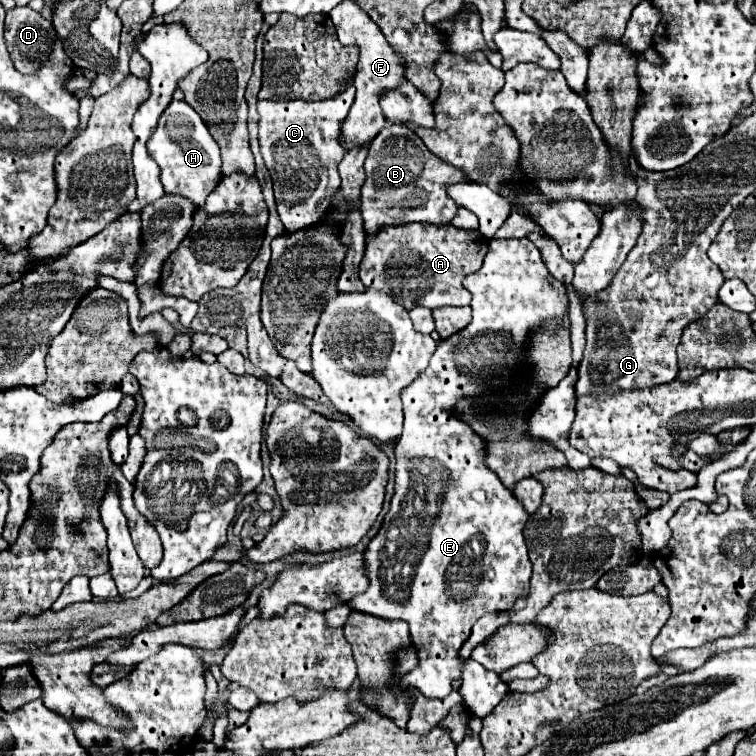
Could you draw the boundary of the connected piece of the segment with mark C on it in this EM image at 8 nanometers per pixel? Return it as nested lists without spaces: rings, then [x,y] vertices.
[[[354,87],[326,101],[258,101],[260,113],[260,149],[270,171],[274,183],[274,197],[278,203],[278,215],[284,225],[284,233],[302,231],[322,223],[322,219],[330,213],[330,199],[334,199],[334,191],[338,191],[338,163],[344,157],[342,145],[338,143],[338,131],[342,127],[342,119],[346,119],[346,111],[350,111],[350,103],[354,103]]]

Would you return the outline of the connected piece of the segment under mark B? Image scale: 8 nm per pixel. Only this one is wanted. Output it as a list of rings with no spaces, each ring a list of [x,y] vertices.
[[[386,125],[370,143],[366,157],[366,183],[362,187],[362,217],[368,235],[384,225],[406,225],[412,221],[446,225],[458,207],[446,195],[446,187],[466,181],[464,173],[442,163],[428,151],[422,139],[406,125]]]

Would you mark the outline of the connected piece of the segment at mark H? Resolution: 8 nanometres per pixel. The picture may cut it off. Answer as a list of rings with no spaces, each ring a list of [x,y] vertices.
[[[172,101],[164,115],[158,121],[154,135],[148,141],[150,155],[160,165],[162,185],[166,193],[182,195],[194,201],[198,207],[204,205],[206,195],[214,191],[214,187],[222,179],[222,161],[220,147],[214,137],[208,133],[208,127],[200,119],[200,115],[186,101]]]

